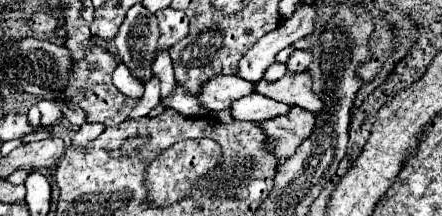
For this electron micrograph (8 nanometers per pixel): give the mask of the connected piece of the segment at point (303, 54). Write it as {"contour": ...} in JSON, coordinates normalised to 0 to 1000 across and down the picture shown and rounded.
{"contour":[[[665,231],[665,250],[647,287],[652,333],[679,333],[679,324],[697,315],[697,296],[706,287],[706,269],[710,269],[710,250],[701,231]]]}

